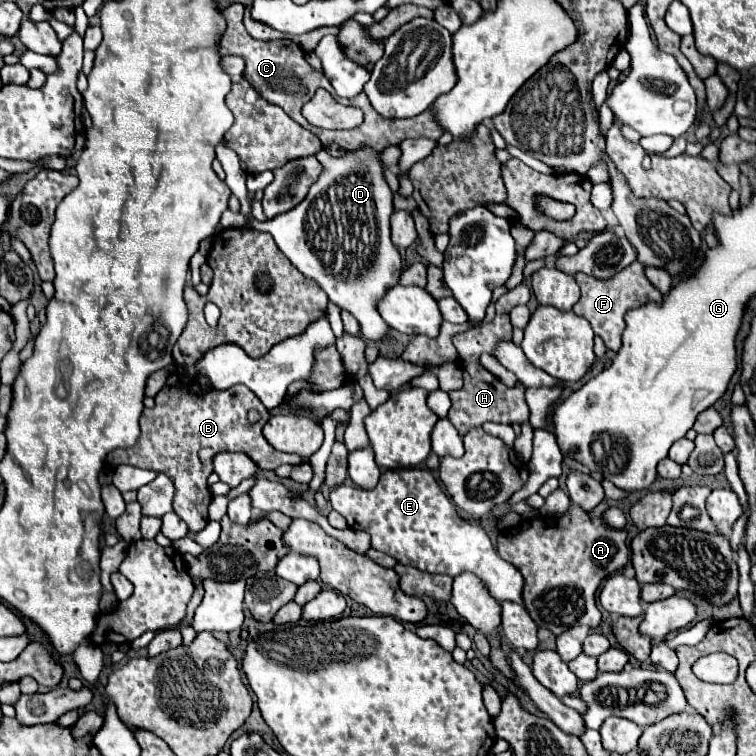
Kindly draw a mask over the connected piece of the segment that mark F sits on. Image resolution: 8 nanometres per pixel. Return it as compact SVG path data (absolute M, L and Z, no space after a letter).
M638 260L608 280L598 280L594 276L576 274L576 282L582 290L582 296L574 304L574 314L586 318L592 324L594 334L604 340L608 350L614 350L614 352L618 352L622 346L624 314L632 308L644 306L644 302L656 302L656 304L662 302L662 294L648 282L648 278L644 276L644 266Z

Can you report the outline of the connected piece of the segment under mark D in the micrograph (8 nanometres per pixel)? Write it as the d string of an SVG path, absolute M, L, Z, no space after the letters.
M320 148L316 158L322 162L324 172L296 208L266 222L247 220L242 212L226 210L220 224L224 228L241 228L250 222L254 230L270 232L286 258L306 278L314 280L330 302L348 310L358 320L364 340L386 340L390 328L376 310L376 300L398 284L402 260L390 240L392 190L384 182L382 162L368 148L338 158Z

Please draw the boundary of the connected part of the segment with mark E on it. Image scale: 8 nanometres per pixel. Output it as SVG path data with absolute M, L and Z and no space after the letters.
M386 470L374 490L336 486L330 492L330 504L346 518L352 530L370 534L372 548L396 558L398 564L448 576L472 572L484 582L494 600L510 600L524 606L524 578L520 570L498 556L488 534L478 524L470 524L458 516L454 504L428 470Z

